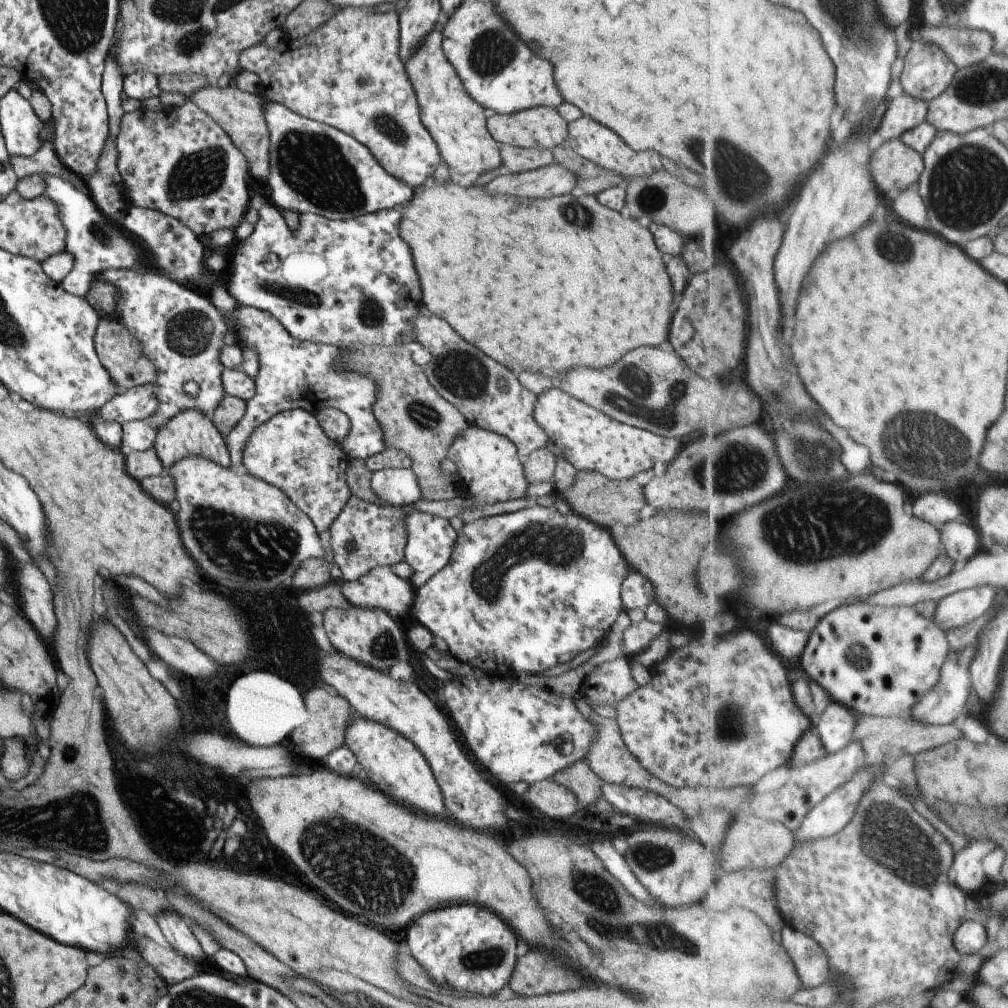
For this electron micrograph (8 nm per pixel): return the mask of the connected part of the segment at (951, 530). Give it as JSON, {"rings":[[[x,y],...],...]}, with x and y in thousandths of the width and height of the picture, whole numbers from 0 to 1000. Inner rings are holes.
{"rings":[[[945,517],[934,520],[934,530],[938,546],[948,562],[959,560],[969,549],[973,532],[963,524],[961,518]]]}

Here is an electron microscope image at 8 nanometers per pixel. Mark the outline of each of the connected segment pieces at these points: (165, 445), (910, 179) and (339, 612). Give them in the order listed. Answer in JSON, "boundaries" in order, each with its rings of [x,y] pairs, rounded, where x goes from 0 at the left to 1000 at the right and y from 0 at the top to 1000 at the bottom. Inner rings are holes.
{"boundaries":[[[[191,405],[180,407],[174,413],[170,413],[164,423],[160,423],[158,427],[153,428],[152,444],[162,466],[168,464],[172,458],[178,458],[178,456],[182,456],[186,452],[201,452],[201,454],[213,458],[215,462],[221,462],[221,464],[228,462],[228,454],[222,436],[215,425],[211,423],[208,413],[197,409],[197,407],[191,407]]],[[[893,137],[877,140],[866,151],[863,164],[870,187],[882,190],[904,187],[918,169],[917,155]]],[[[349,600],[342,604],[324,603],[319,607],[319,619],[331,645],[356,659],[362,659],[370,665],[385,669],[386,663],[394,657],[404,657],[407,642],[402,628],[381,605]]]]}

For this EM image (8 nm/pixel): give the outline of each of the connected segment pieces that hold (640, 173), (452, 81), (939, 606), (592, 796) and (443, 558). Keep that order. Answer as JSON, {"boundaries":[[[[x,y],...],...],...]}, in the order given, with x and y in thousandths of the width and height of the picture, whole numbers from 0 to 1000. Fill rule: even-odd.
{"boundaries":[[[[576,115],[576,117],[563,122],[563,125],[561,143],[568,147],[570,153],[574,153],[574,155],[588,161],[590,165],[594,165],[598,169],[630,178],[631,176],[646,175],[657,167],[654,155],[650,151],[646,151],[646,149],[644,151],[642,149],[638,151],[626,149],[608,129],[602,129],[596,123],[590,123],[590,119],[586,119],[584,115]]],[[[430,28],[412,54],[400,63],[412,91],[418,123],[434,144],[438,159],[444,167],[449,167],[457,175],[493,169],[497,163],[495,143],[483,129],[484,112],[459,89],[457,79],[438,50],[437,33]]],[[[970,581],[951,586],[929,597],[926,615],[936,627],[959,622],[985,601],[987,593],[989,593],[989,582],[986,581]]],[[[572,754],[566,760],[555,764],[547,770],[546,774],[566,784],[572,792],[572,799],[577,803],[586,803],[590,794],[596,791],[594,786],[596,774],[592,772],[580,754]]],[[[410,507],[400,514],[400,520],[402,520],[403,538],[399,558],[410,565],[406,579],[410,581],[410,585],[414,585],[430,569],[438,565],[441,562],[441,558],[445,558],[445,550],[447,550],[453,531],[443,515],[424,508]]]]}

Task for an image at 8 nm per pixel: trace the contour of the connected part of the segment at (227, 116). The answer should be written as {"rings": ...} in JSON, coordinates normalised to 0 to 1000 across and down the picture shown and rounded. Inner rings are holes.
{"rings":[[[205,83],[189,91],[185,97],[197,109],[203,111],[219,129],[223,130],[235,149],[243,155],[248,175],[258,180],[259,183],[263,183],[267,173],[268,147],[267,131],[265,131],[265,123],[263,123],[261,109],[259,109],[261,97],[257,93],[248,93],[235,86],[230,87],[226,83],[221,87]]]}

